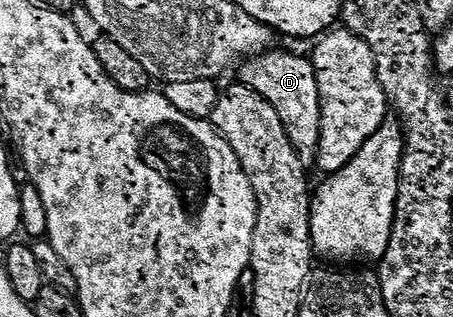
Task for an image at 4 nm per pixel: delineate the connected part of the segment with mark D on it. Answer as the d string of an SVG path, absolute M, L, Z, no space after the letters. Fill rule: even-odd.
M270 49L261 55L252 56L240 64L240 82L250 87L259 97L263 97L279 113L287 137L306 169L312 168L317 161L319 137L321 136L321 98L315 69L308 58L292 55L289 51Z

